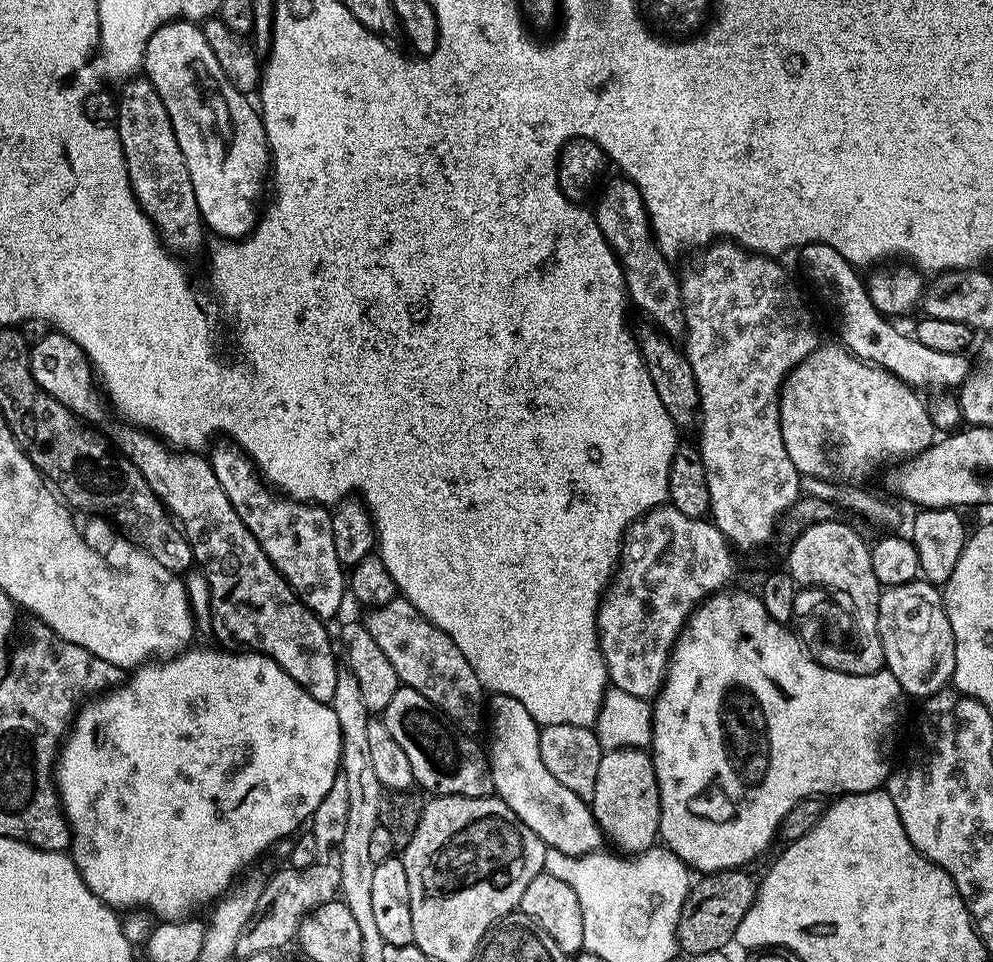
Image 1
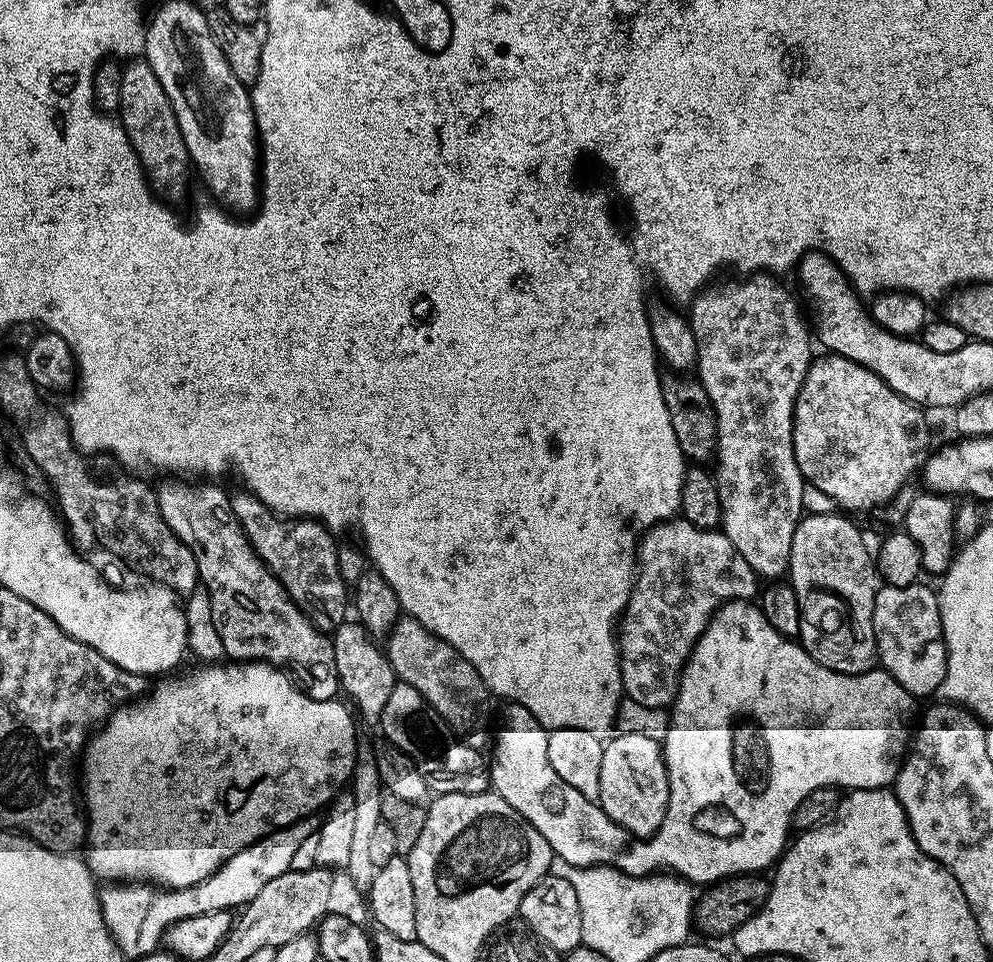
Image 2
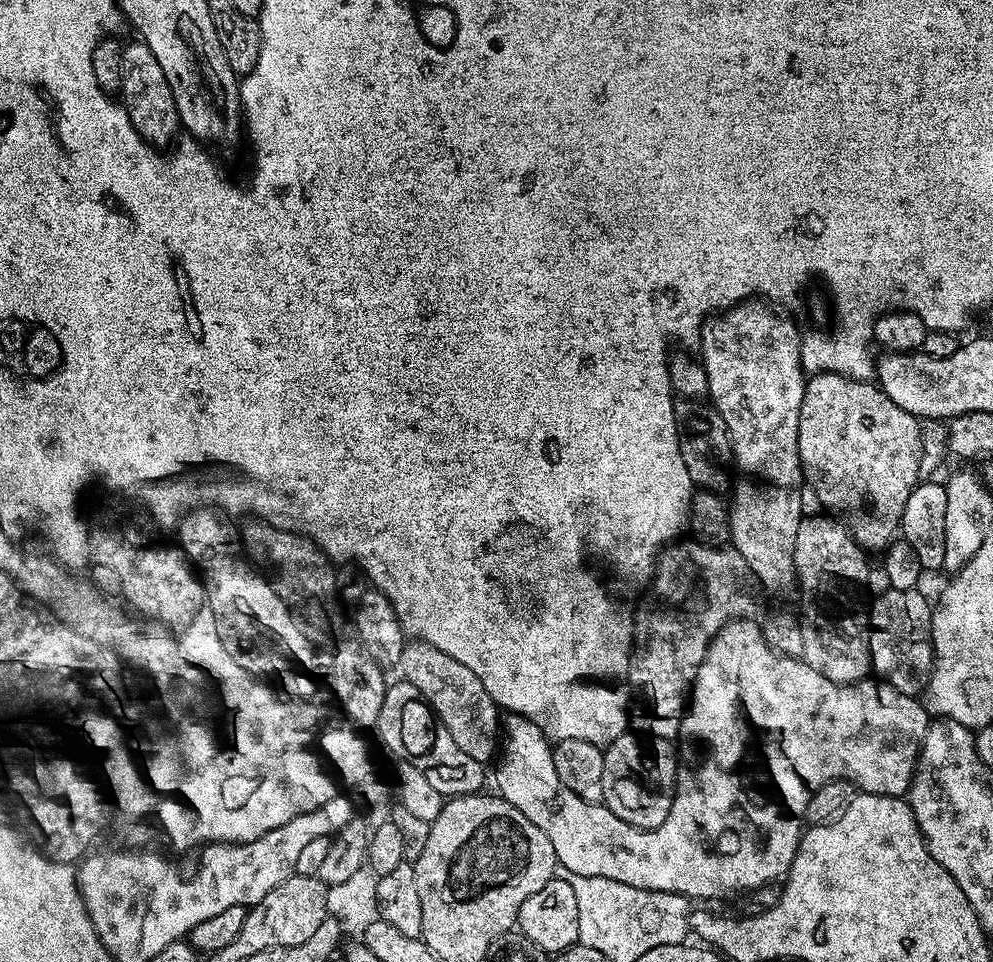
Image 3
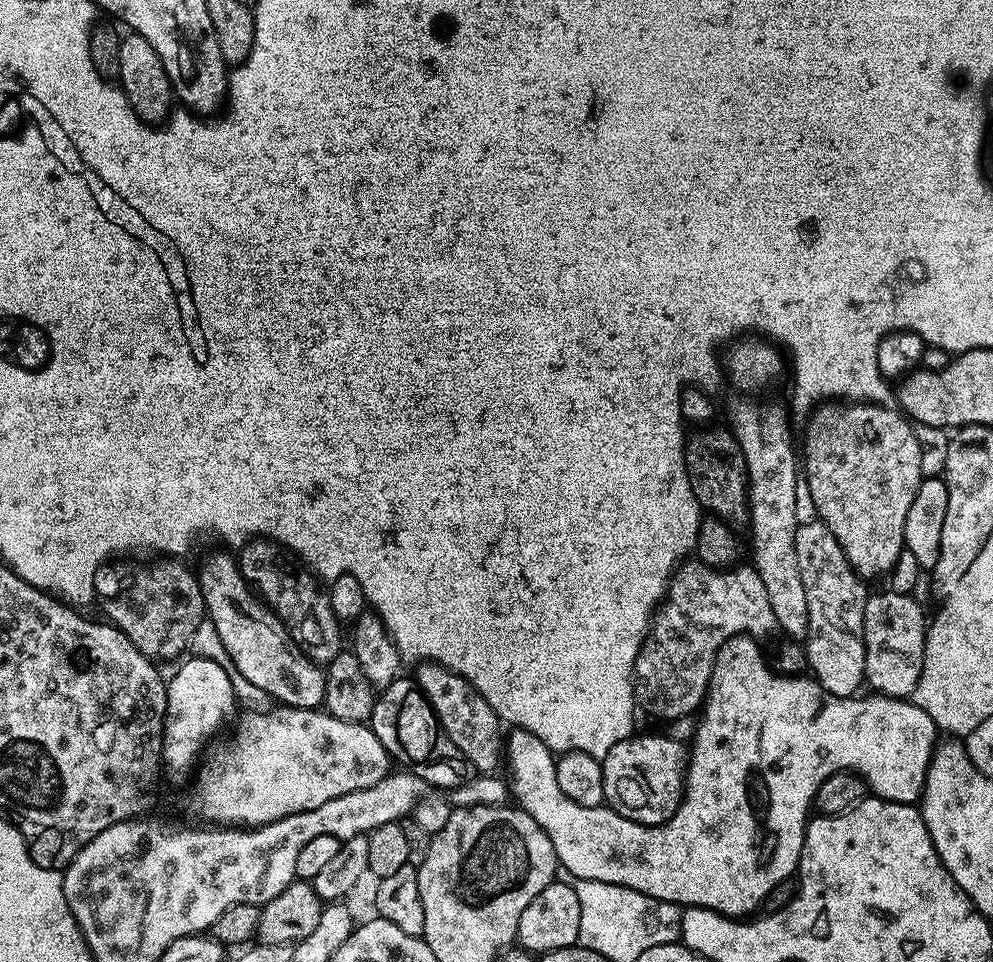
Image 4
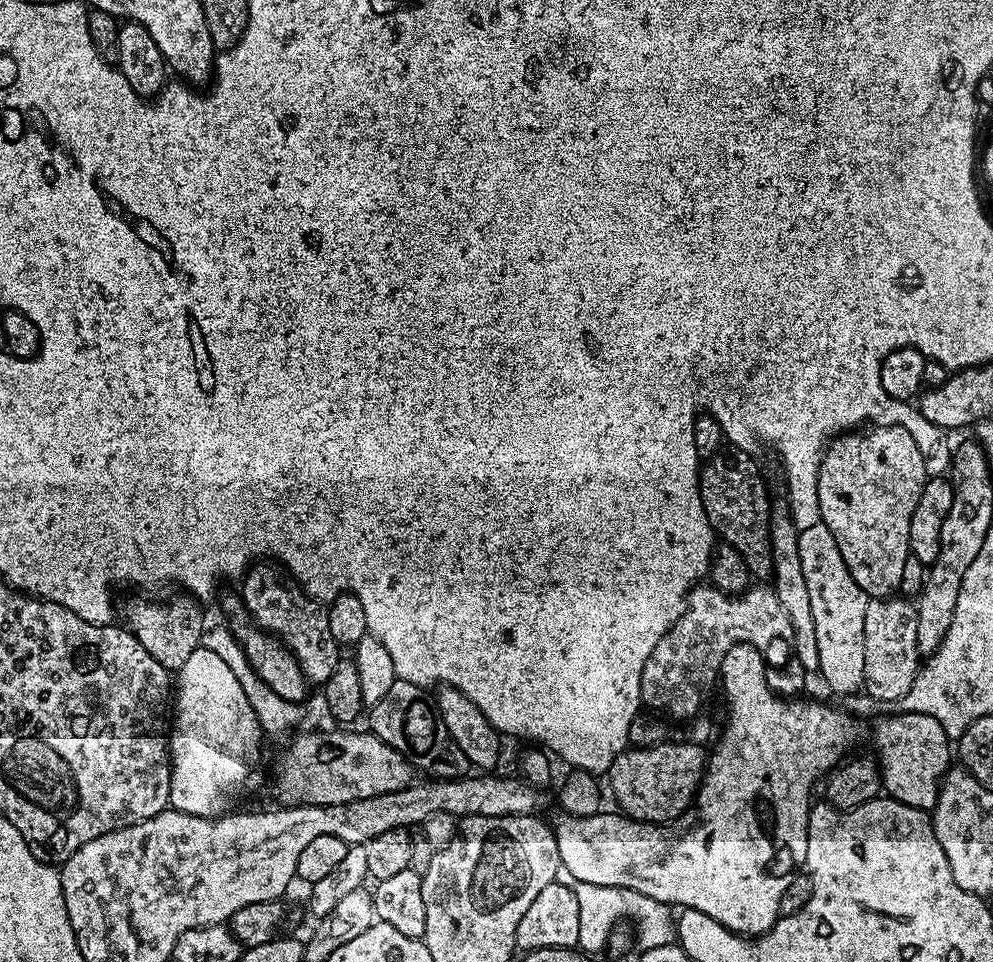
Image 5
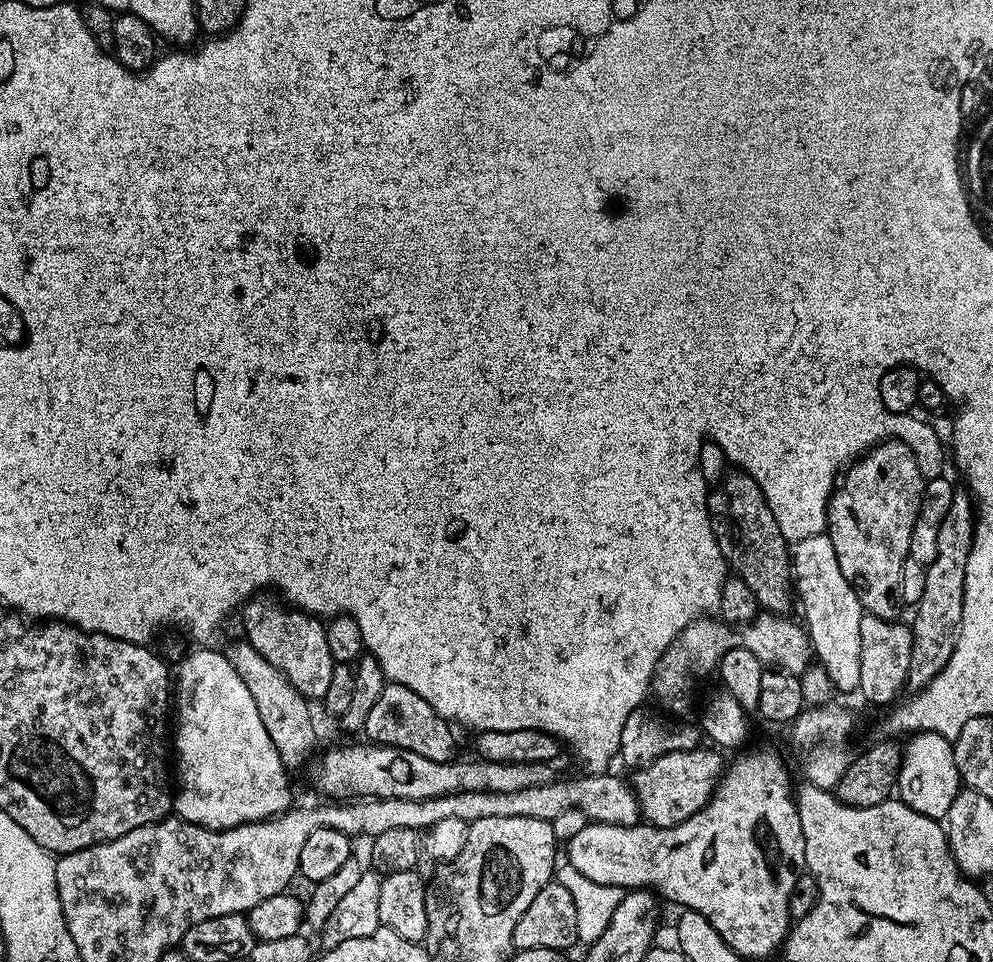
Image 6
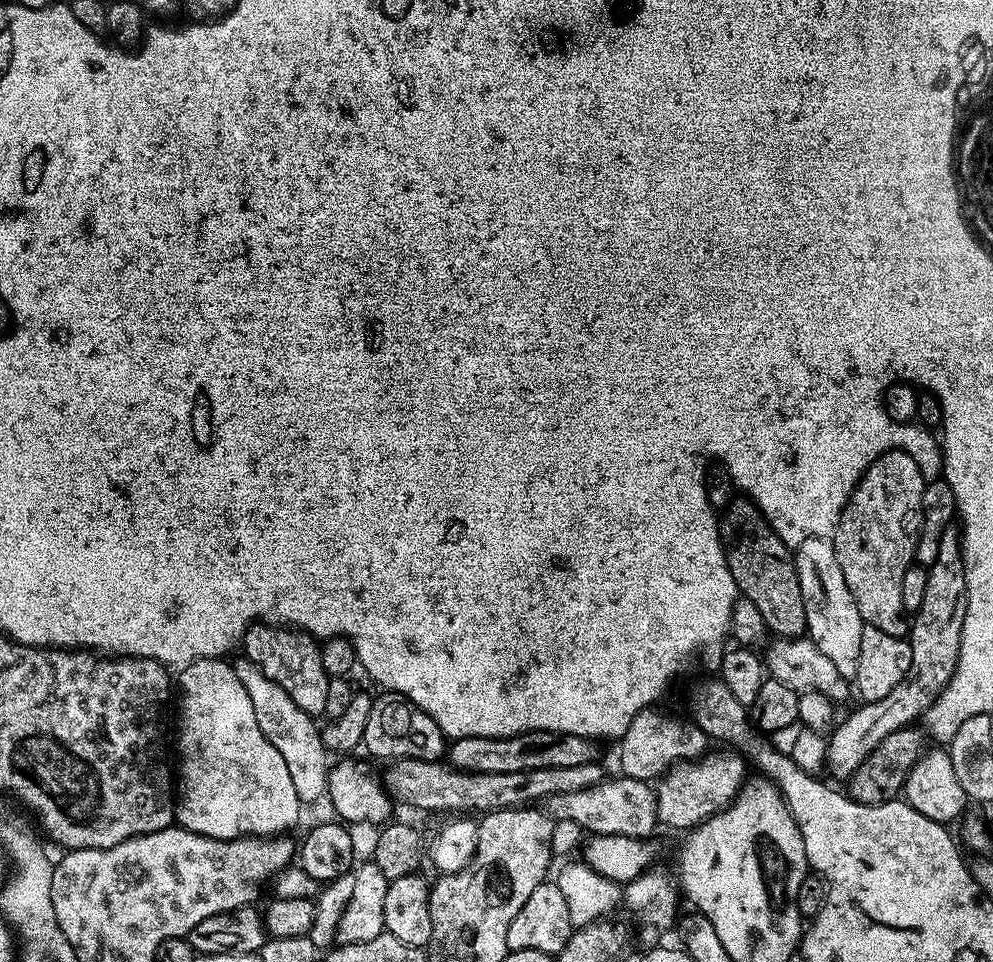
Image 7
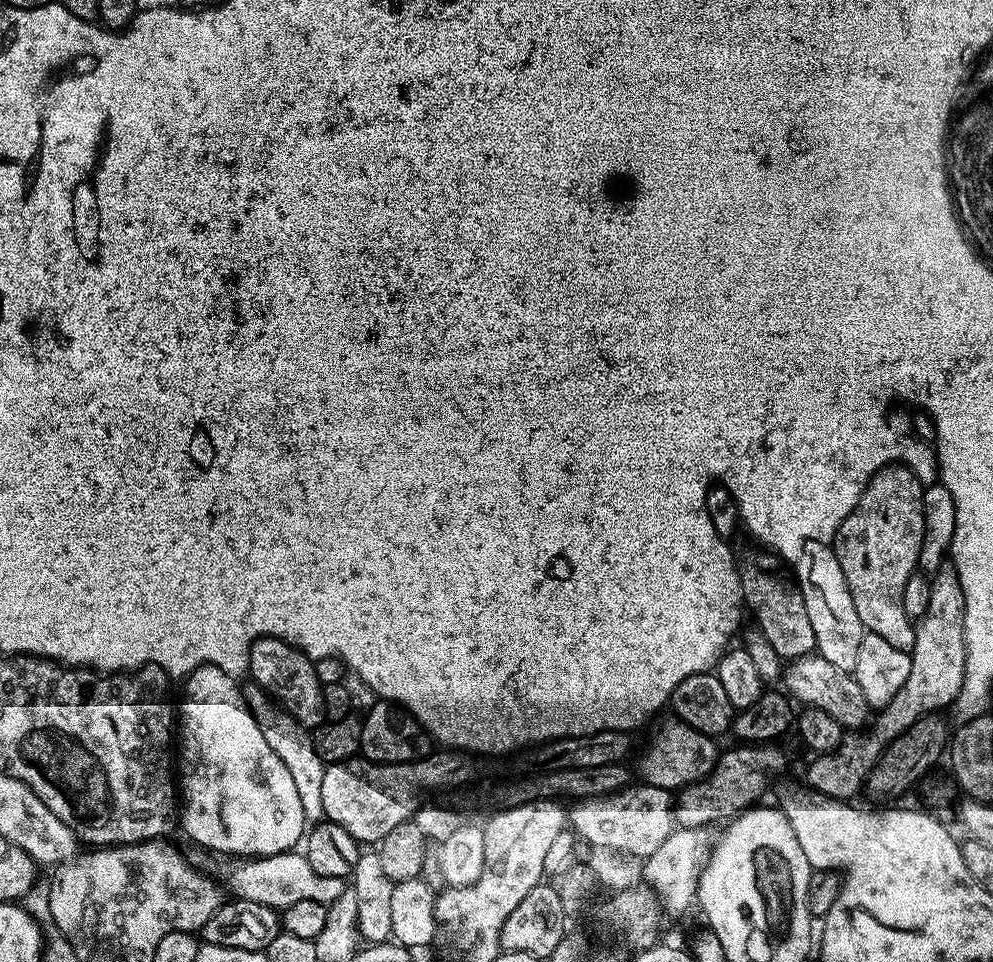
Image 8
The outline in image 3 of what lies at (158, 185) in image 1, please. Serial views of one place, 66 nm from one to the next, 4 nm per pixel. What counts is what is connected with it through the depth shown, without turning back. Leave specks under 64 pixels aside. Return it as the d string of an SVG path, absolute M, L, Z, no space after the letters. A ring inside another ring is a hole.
M134 40L122 49L122 86L118 93L126 114L146 143L157 150L164 150L173 143L172 135L181 131L180 115L176 109L176 99L166 82L165 71L155 58L151 45ZM172 140L172 141L171 141ZM169 143L169 144L168 144ZM168 144L168 145L167 145Z

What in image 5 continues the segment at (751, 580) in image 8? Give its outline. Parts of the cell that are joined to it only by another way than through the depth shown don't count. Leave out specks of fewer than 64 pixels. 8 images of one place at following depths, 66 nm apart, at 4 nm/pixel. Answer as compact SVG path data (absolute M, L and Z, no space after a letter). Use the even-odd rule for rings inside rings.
M724 446L720 451L699 465L700 493L702 494L702 506L706 510L708 524L713 533L723 543L734 546L742 558L742 562L748 567L749 577L764 582L772 574L772 532L770 529L770 511L768 512L768 488L764 485L764 476L760 473L758 465L752 461L753 453L743 452L741 448Z

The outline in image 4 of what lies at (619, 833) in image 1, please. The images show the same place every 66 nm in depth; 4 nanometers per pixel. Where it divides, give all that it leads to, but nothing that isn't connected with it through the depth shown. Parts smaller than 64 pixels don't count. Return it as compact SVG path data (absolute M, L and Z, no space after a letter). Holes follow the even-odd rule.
M639 734L627 736L622 742L618 742L618 746L611 749L610 754L606 754L602 761L604 798L607 807L612 807L624 819L621 821L632 826L665 824L678 810L684 797L689 755L689 749L683 743L672 741L666 734L660 734L660 736L639 736Z

